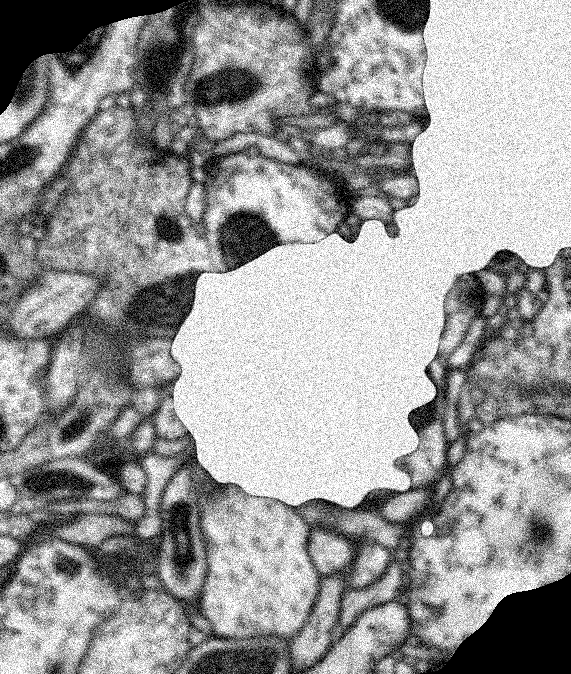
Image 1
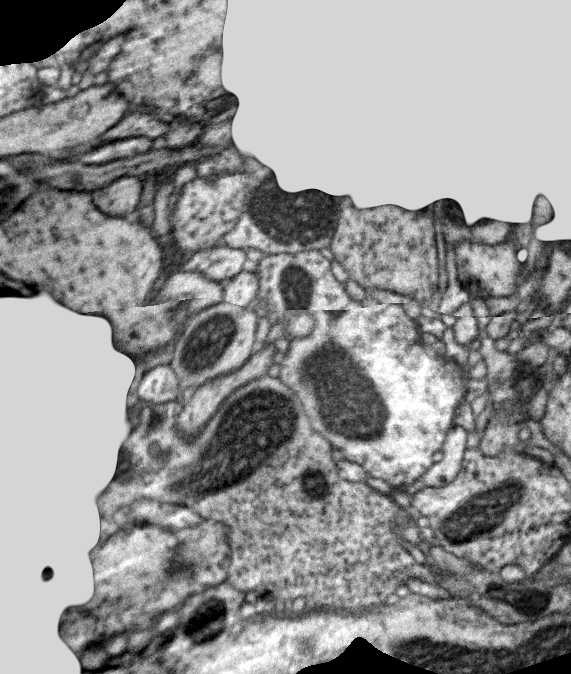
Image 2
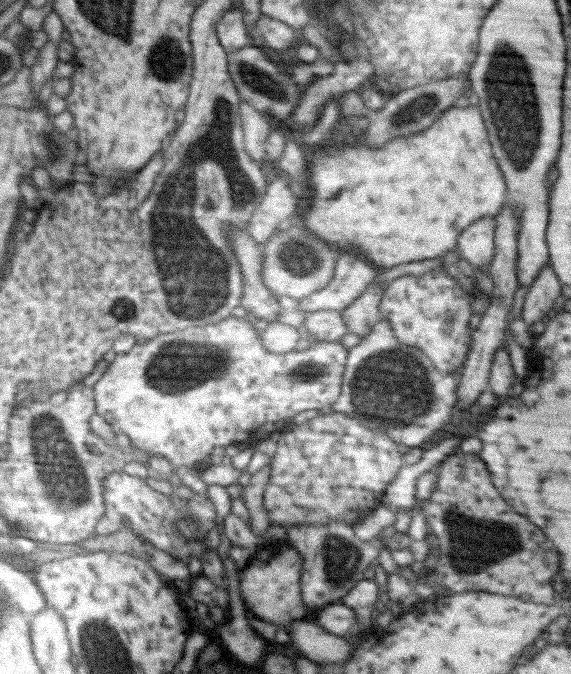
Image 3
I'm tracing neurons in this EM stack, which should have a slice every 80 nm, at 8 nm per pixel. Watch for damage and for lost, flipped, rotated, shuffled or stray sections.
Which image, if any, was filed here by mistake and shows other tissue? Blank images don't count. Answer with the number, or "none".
none

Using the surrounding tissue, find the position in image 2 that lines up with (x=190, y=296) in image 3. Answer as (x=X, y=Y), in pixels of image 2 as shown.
(x=271, y=425)

